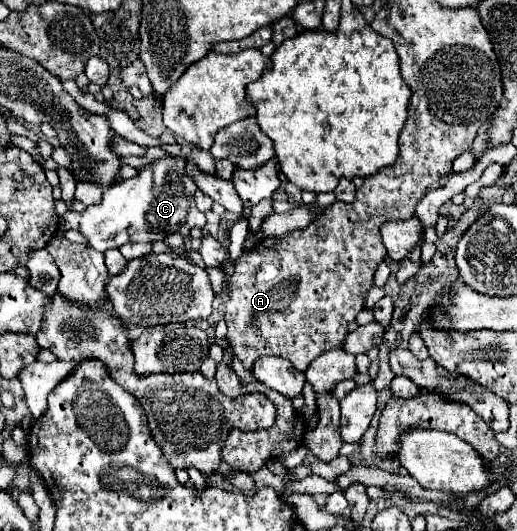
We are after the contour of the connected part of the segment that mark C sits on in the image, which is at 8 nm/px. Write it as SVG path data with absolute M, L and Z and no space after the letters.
M171 155L145 165L137 177L107 187L99 205L87 207L83 213L67 211L61 217L61 227L79 231L89 247L101 253L131 241L157 241L173 233L189 235L191 227L205 227L205 215L193 201L195 189L197 185L185 173L185 159Z

